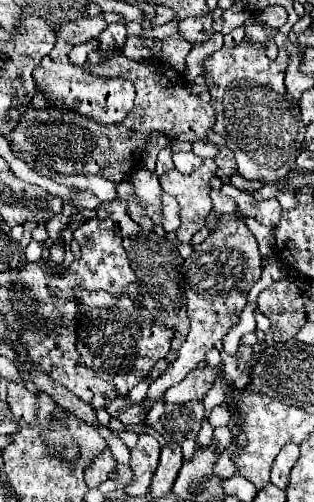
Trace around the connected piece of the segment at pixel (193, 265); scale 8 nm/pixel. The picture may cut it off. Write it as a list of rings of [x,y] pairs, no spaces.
[[[220,216],[216,228],[208,234],[208,238],[198,248],[194,248],[190,258],[184,260],[184,286],[190,316],[190,332],[186,342],[178,350],[178,358],[166,368],[162,378],[150,384],[146,398],[140,402],[144,412],[148,412],[170,386],[182,382],[190,370],[204,362],[206,352],[214,348],[218,342],[222,342],[228,330],[238,324],[240,314],[246,306],[246,296],[252,284],[260,278],[260,272],[262,260],[258,254],[258,242],[252,236],[252,232],[238,216]]]

